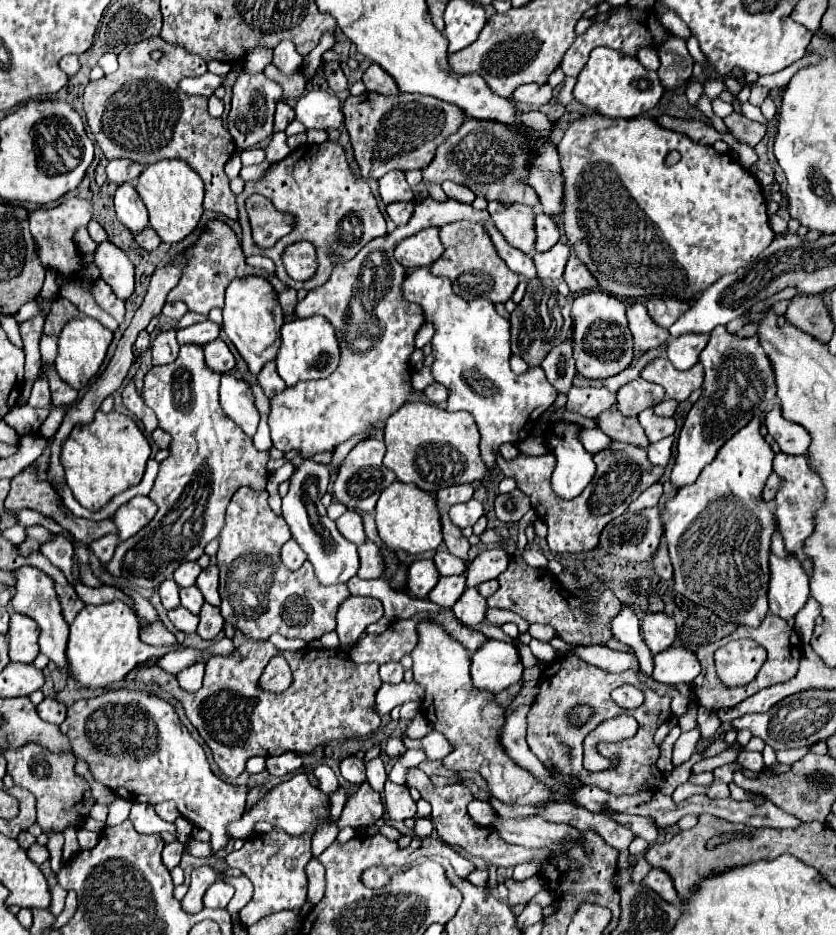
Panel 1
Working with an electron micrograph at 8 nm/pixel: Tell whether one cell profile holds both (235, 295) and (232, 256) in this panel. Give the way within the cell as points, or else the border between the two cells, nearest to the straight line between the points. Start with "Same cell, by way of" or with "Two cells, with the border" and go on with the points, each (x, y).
Two cells, with the border (223, 308), (225, 305), (226, 289), (235, 278), (257, 275), (257, 277), (265, 277), (274, 286), (285, 316)

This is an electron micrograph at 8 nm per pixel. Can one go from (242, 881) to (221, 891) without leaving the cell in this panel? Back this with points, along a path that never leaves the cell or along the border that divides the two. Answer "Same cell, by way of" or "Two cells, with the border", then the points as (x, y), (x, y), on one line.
Two cells, with the border (225, 878), (225, 880), (227, 880), (227, 882), (231, 882), (235, 888), (235, 894), (233, 896), (232, 903), (227, 906), (226, 910)

